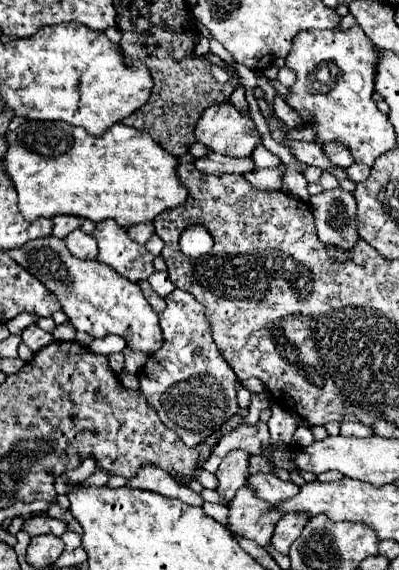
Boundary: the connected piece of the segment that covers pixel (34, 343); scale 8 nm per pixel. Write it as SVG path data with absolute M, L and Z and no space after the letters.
M32 324L32 326L28 326L28 328L22 332L22 342L24 342L32 352L38 352L40 348L52 344L54 338L52 338L50 332L44 332L44 330L38 328L36 324Z

